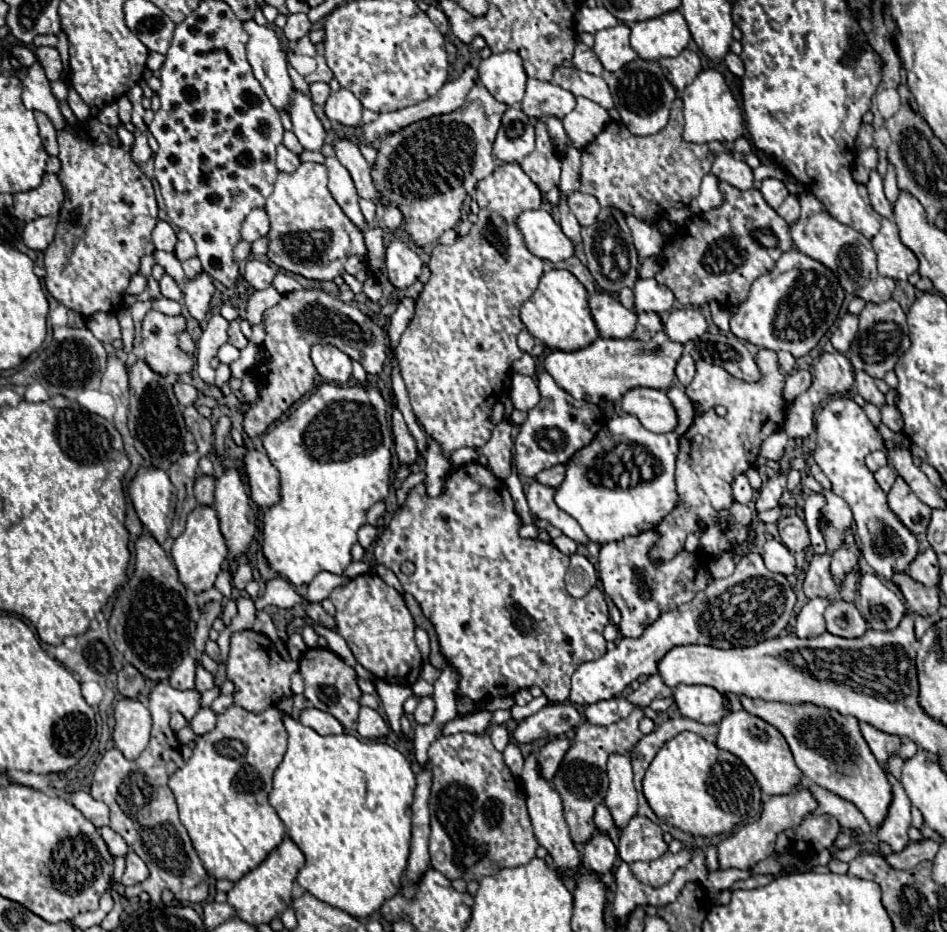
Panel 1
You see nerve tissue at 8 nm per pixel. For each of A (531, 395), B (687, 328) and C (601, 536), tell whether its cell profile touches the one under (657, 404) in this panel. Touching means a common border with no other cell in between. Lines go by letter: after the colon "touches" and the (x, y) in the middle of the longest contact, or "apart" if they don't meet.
A: apart
B: apart
C: touches (645, 426)

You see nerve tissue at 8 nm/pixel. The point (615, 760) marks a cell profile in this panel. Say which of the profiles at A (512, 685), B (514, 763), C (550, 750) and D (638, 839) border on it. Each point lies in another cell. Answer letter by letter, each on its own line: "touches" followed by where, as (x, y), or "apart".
A: apart
B: apart
C: apart
D: touches (628, 821)

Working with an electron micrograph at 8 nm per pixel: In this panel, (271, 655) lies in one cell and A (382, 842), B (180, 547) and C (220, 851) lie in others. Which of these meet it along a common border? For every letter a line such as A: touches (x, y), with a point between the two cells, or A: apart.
A: touches (282, 697)
B: apart
C: touches (252, 711)

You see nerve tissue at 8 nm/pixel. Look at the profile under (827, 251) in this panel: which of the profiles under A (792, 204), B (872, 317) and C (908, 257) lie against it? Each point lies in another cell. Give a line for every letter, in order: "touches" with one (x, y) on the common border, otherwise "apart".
A: touches (799, 211)
B: touches (878, 302)
C: touches (876, 257)

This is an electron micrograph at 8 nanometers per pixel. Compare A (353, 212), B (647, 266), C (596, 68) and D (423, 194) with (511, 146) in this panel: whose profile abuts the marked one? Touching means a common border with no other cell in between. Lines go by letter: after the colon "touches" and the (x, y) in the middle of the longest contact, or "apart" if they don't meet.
A: apart
B: apart
C: apart
D: touches (496, 135)

